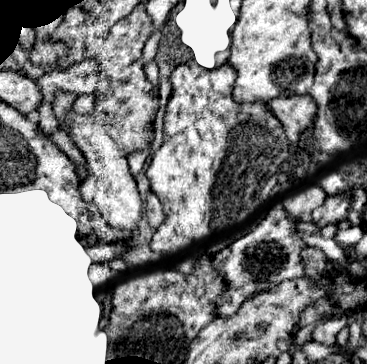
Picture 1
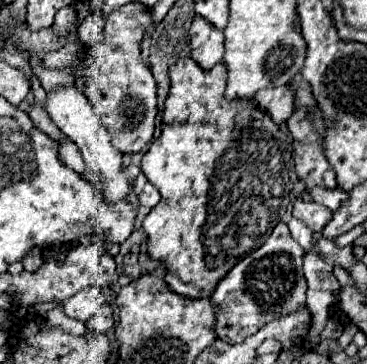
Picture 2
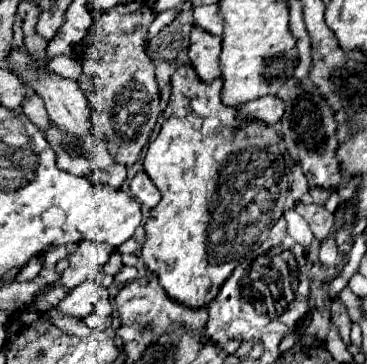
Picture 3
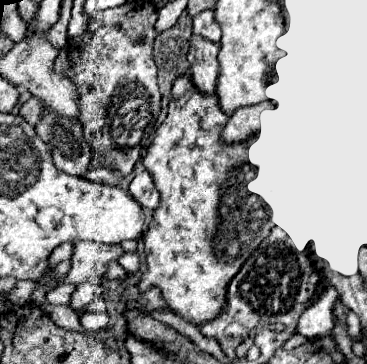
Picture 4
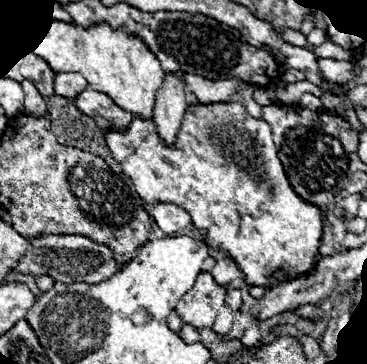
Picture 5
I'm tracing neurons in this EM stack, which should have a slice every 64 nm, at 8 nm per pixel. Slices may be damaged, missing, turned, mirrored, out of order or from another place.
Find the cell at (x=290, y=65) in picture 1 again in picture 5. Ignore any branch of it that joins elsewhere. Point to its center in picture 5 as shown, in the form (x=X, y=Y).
(x=116, y=63)

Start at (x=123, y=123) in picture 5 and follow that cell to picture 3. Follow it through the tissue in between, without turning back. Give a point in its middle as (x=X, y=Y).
(x=205, y=51)

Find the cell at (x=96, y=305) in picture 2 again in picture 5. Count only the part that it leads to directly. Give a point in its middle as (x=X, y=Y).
(x=223, y=324)

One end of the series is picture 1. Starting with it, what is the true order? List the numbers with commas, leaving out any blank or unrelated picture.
1, 2, 3, 4, 5

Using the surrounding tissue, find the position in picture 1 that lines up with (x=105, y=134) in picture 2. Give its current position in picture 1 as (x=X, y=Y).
(x=110, y=145)

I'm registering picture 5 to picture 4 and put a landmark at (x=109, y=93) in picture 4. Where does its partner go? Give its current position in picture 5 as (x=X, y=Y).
(x=68, y=197)

